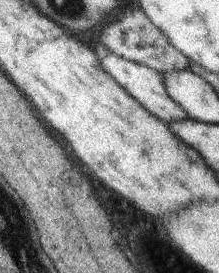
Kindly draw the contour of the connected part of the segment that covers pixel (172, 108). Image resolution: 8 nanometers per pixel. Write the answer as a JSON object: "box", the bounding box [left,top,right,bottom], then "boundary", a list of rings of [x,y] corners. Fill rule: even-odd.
{"box":[99,52,189,121],"boundary":[[[114,52],[99,58],[103,68],[136,101],[162,121],[183,120],[189,115],[176,104],[164,83],[163,74],[147,65],[128,61]]]}

